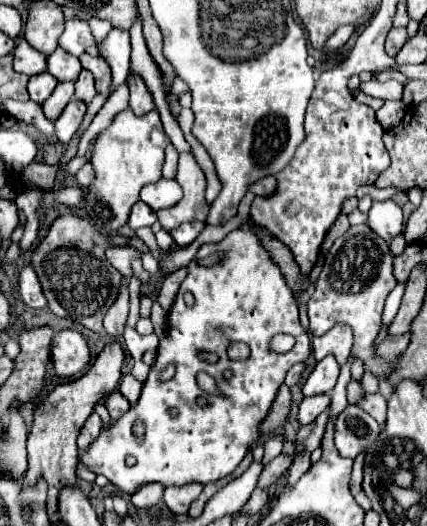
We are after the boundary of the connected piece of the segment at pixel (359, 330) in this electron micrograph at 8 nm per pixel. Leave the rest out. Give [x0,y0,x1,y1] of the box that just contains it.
[309,225,397,379]

